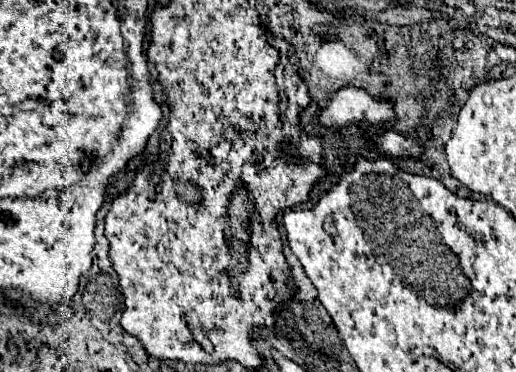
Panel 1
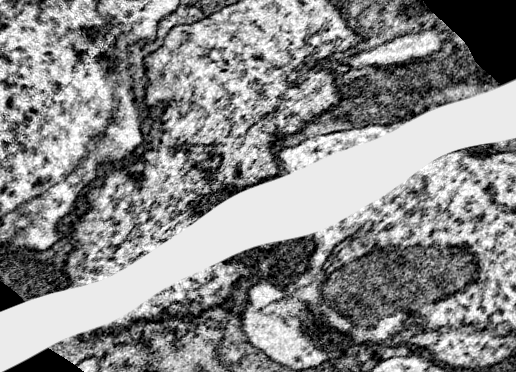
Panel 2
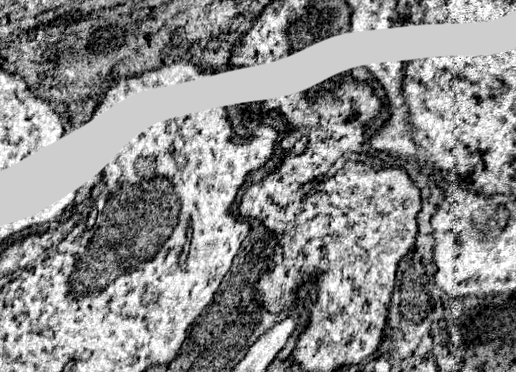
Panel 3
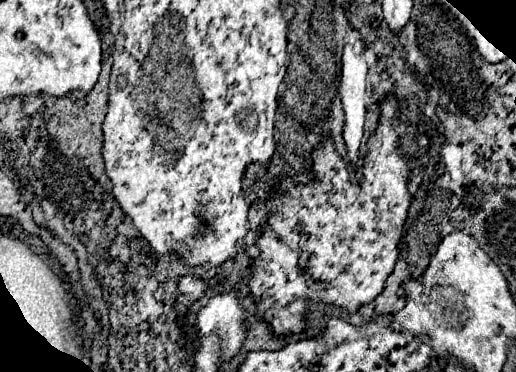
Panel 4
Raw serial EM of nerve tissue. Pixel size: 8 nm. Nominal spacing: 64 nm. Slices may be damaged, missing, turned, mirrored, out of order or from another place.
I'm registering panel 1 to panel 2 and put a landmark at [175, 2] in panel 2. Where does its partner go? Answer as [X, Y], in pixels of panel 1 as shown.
[86, 248]

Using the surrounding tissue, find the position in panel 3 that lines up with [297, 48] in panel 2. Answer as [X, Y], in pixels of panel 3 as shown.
[320, 321]

